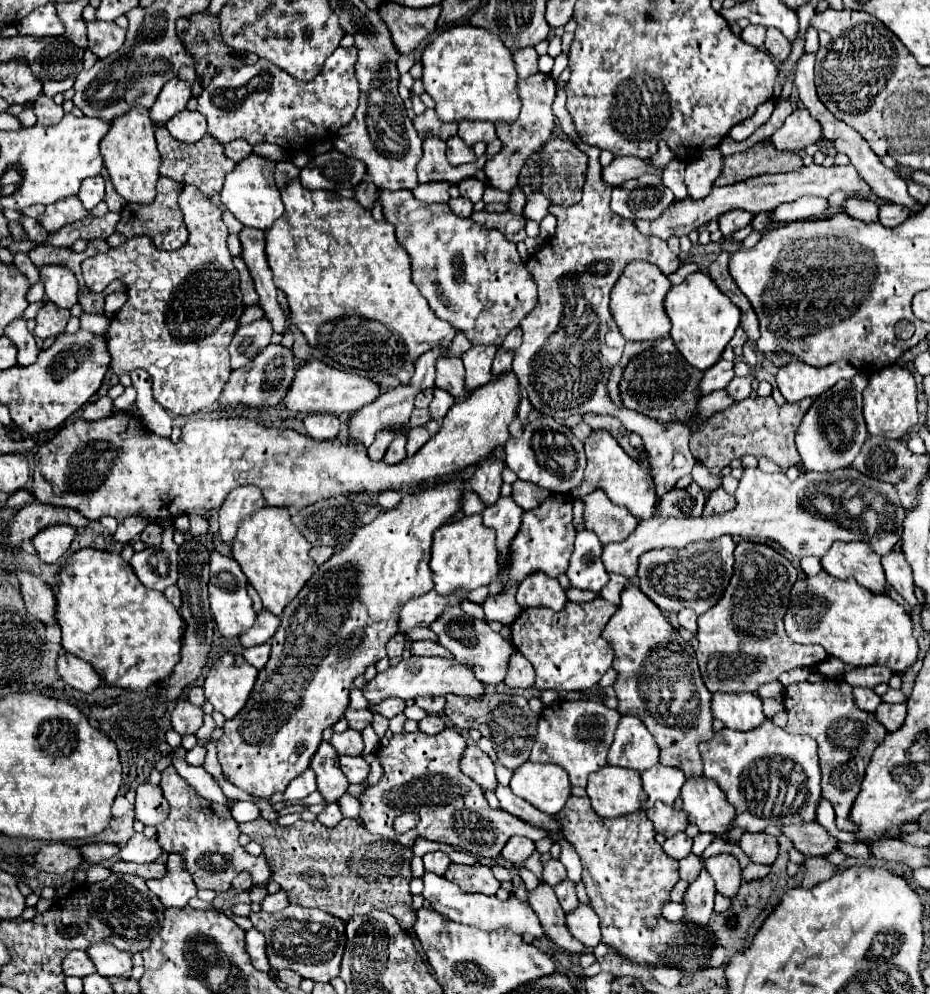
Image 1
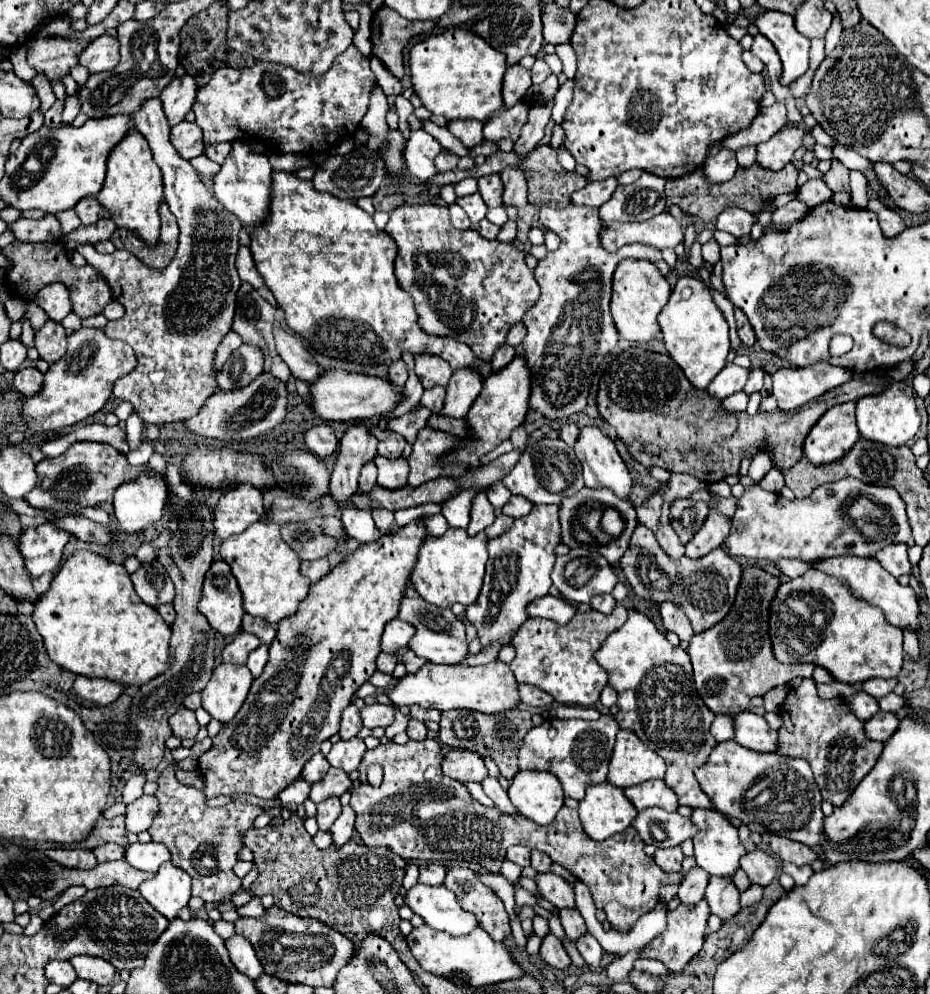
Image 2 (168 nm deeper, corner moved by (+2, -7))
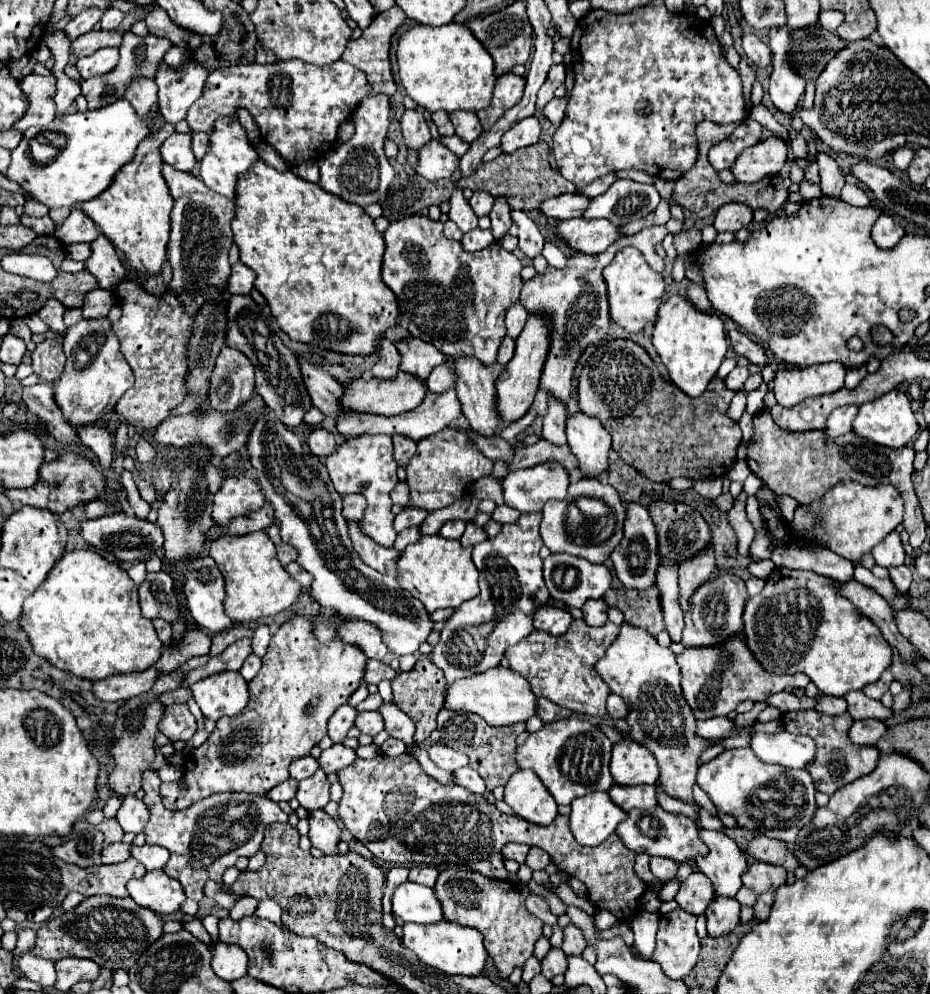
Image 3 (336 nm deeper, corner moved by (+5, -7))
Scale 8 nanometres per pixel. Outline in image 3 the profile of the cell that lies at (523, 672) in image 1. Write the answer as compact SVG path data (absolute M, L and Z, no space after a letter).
M537 698L537 716L543 722L555 722L555 720L563 718L563 708L561 706L555 706L547 698Z

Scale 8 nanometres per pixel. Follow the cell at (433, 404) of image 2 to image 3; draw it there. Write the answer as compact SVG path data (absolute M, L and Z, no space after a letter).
M445 362L443 366L437 366L429 378L425 380L425 386L429 392L445 392L455 386L455 374L451 370L451 362Z

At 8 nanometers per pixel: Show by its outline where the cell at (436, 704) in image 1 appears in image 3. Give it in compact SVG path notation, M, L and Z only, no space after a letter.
M421 658L417 660L415 668L411 672L401 672L399 676L393 678L391 682L393 686L393 698L395 698L395 704L415 722L417 726L417 732L415 732L415 742L421 744L429 738L429 734L435 730L437 722L437 714L443 706L443 696L445 696L445 678L443 678L443 670L437 668L433 662Z

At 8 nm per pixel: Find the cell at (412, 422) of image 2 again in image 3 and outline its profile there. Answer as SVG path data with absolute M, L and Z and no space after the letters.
M401 434L393 436L393 444L395 444L395 460L397 460L397 464L409 464L411 456L415 454L417 444L411 442L411 438L401 438Z

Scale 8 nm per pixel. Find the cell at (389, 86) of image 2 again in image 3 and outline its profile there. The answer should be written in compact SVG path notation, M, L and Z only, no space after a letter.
M373 94L357 106L352 116L355 123L353 138L341 144L341 148L329 150L325 158L319 162L319 170L321 170L319 186L323 190L335 196L341 196L345 202L357 204L361 208L373 202L379 202L381 196L387 192L389 184L395 178L393 166L389 164L383 152L383 142L385 142L385 134L389 128L389 112L391 112L389 100L391 98L387 98L387 94Z

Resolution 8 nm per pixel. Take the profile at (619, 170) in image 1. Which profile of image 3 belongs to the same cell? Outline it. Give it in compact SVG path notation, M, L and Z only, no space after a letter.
M573 192L573 194L561 194L561 196L555 196L555 198L549 198L547 202L541 204L539 210L545 216L569 220L569 218L583 216L583 210L587 210L587 202L591 202L589 196Z

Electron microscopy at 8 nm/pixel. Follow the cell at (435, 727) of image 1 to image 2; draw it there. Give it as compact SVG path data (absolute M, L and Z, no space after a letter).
M410 718L410 720L408 720L406 734L410 736L410 740L424 740L424 738L426 738L426 734L428 734L428 730L426 730L426 726L424 726L422 722L418 722L418 720Z

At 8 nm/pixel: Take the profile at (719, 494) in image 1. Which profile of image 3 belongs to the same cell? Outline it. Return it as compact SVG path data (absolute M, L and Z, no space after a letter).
M707 546L703 554L695 554L695 558L689 558L687 562L683 562L683 566L679 566L679 602L683 610L689 608L689 598L695 592L695 588L701 586L707 578L711 578L713 572L717 572L717 566L711 546Z

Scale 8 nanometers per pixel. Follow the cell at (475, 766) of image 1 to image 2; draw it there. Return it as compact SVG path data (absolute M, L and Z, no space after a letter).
M466 750L446 752L442 760L442 772L460 782L482 782L482 778L488 776L484 760L478 754Z

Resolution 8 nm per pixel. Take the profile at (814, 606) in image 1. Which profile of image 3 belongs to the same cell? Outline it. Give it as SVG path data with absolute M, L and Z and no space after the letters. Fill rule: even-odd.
M775 568L767 578L763 592L747 600L743 622L747 644L767 672L803 672L823 694L845 696L851 690L861 690L863 686L877 682L891 666L893 650L889 642L869 618L863 618L855 610L853 602L847 602L847 598L839 594L837 582L829 576ZM779 616L783 618L781 640Z

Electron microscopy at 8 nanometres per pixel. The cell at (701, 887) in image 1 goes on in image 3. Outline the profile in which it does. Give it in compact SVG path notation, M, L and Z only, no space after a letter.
M675 908L659 920L657 948L651 958L661 964L669 978L685 978L697 962L701 942L695 924L697 916L681 908Z

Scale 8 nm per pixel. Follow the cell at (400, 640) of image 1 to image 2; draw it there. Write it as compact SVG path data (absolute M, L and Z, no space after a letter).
M380 654L378 660L376 660L376 670L384 672L384 674L392 674L396 662L398 662L396 654Z

